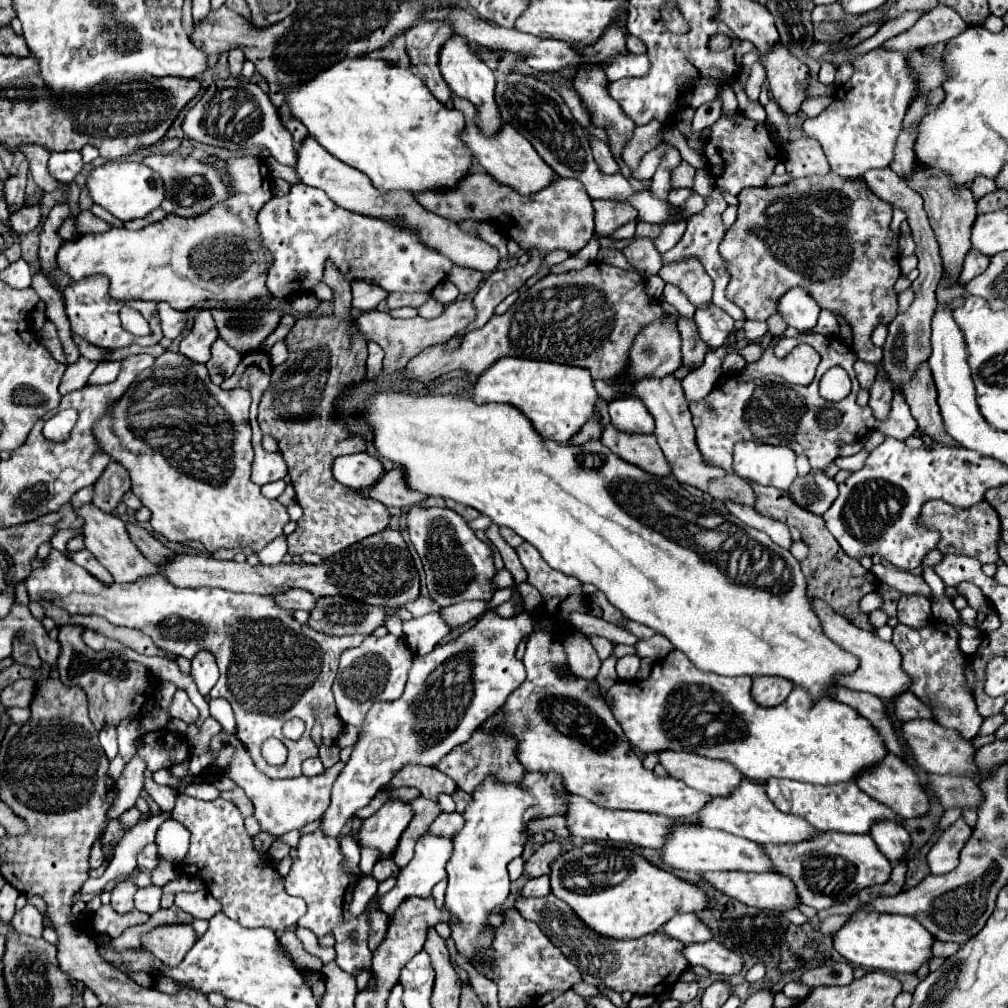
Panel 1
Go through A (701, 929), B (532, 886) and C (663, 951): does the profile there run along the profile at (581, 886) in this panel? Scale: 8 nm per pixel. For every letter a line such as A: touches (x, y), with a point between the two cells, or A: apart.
A: touches (675, 915)
B: touches (550, 883)
C: touches (595, 930)

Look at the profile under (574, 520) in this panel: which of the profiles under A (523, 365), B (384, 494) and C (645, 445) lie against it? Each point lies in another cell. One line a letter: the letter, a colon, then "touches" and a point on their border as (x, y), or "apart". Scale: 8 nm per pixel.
A: touches (521, 413)
B: touches (409, 486)
C: touches (627, 461)

